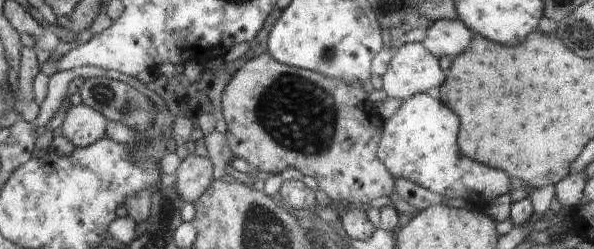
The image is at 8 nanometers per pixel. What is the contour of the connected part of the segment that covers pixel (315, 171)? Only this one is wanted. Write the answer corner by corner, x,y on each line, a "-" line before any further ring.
266,51
248,60
244,66
234,74
224,89
221,107
223,118
227,124
227,130
223,135
228,141
230,150
234,153
235,158
242,158
244,162
248,162
248,164
259,172
279,174
283,170
286,170
286,168
296,168
296,170
300,170
304,176
312,176
312,178
315,178
319,188
329,195
333,203
347,200
350,204
354,202
370,204
372,200
376,200
376,198
380,198
380,196
390,196
392,190
394,190
394,180
392,180
392,176
390,176
391,171
388,171
388,176
386,176
387,166
384,166
384,163
380,162
378,157
378,146
380,138
382,137
382,126
384,126
382,115
376,112
376,108
374,108
372,102
368,102
368,94
360,88
360,82
348,86
348,84
342,82
342,80
326,78
324,74
314,72
314,70
301,69
276,62
276,59
272,58
272,55

